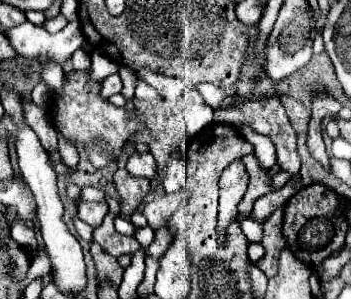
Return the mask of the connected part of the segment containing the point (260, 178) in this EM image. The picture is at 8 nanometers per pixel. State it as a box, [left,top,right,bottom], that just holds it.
[238,155,274,213]

